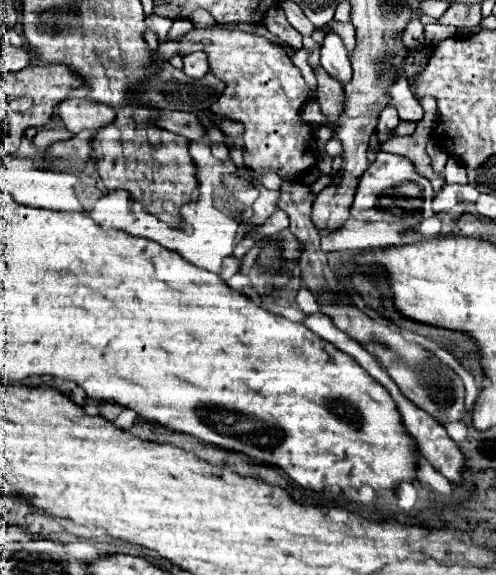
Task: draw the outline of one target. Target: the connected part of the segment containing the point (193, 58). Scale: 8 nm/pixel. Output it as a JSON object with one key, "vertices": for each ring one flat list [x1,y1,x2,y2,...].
{"vertices":[[198,51,198,53,190,53,184,57,184,73,188,77,200,79,208,73,208,61,206,61,206,53]]}

